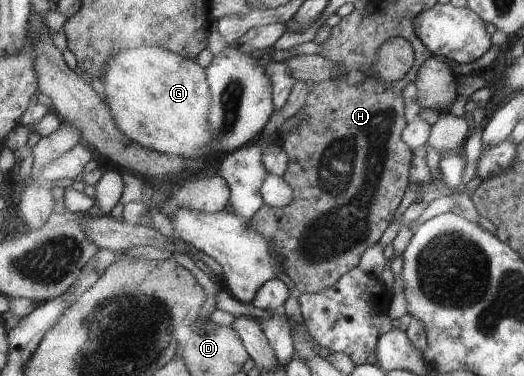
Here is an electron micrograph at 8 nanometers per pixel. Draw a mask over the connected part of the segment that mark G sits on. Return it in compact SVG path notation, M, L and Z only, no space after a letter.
M164 46L122 52L110 67L104 78L108 103L125 134L144 147L167 154L200 159L209 153L209 145L204 143L212 139L209 113L213 93L207 68Z

